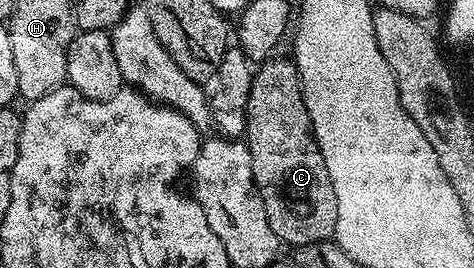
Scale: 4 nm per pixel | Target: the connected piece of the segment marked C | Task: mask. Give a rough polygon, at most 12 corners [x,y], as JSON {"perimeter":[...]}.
{"perimeter":[[297,63],[256,67],[244,116],[271,232],[327,242],[335,188]]}

